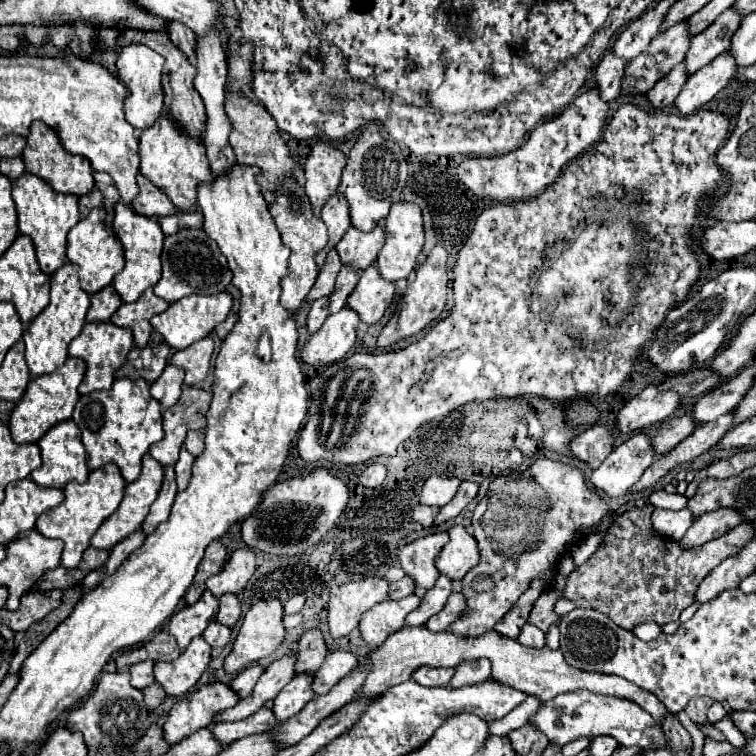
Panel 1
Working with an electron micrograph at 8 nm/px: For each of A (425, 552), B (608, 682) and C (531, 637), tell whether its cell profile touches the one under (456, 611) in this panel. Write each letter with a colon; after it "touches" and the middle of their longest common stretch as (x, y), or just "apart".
A: apart
B: touches (433, 631)
C: apart

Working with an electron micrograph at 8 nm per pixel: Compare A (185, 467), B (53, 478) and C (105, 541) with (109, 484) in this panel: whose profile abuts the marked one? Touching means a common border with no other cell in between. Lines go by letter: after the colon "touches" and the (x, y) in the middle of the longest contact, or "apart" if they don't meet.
A: apart
B: touches (77, 481)
C: touches (109, 515)

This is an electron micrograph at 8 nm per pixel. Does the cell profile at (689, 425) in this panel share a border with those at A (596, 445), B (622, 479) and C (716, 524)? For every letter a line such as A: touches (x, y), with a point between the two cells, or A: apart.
A: apart
B: touches (653, 445)
C: apart

